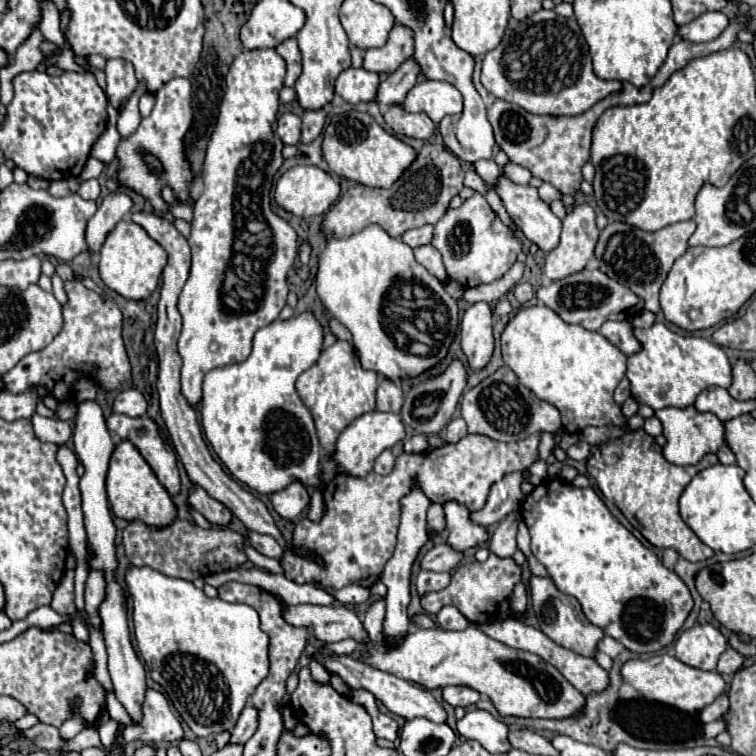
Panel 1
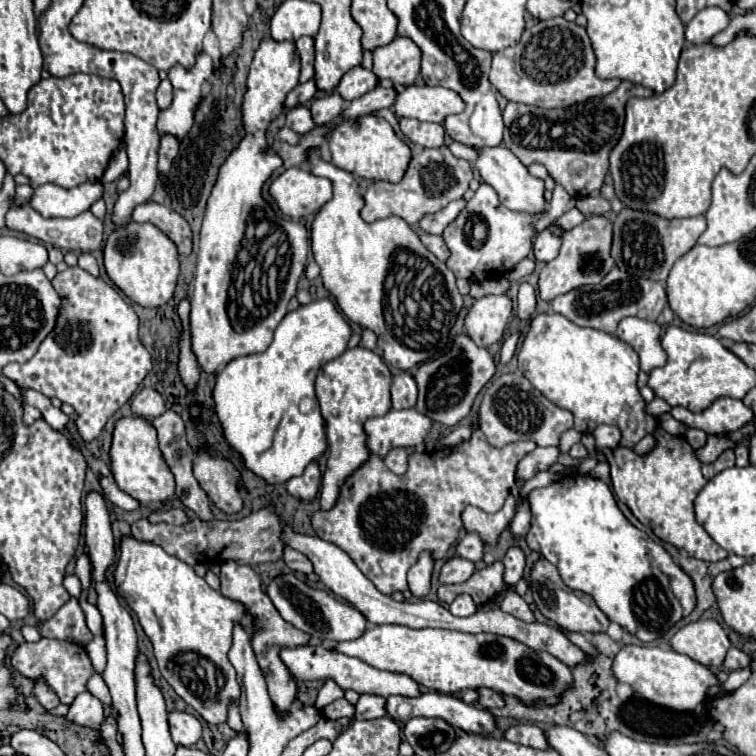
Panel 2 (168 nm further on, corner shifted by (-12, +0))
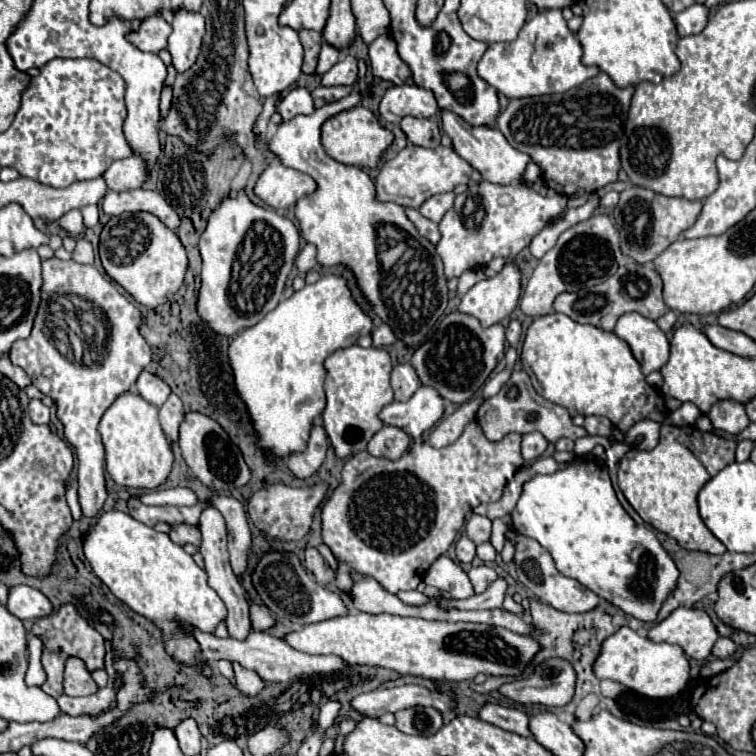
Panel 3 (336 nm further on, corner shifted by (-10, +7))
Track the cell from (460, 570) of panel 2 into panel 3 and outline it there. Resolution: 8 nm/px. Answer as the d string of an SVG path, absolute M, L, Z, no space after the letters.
M462 536L458 542L456 542L456 558L458 562L462 564L470 564L476 556L476 546L474 542L470 542L466 536Z

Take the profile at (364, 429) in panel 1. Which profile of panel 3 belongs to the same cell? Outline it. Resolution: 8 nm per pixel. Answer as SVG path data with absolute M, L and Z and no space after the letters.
M422 386L406 402L392 402L382 408L380 420L386 426L398 426L414 440L430 430L444 414L444 400L434 390Z

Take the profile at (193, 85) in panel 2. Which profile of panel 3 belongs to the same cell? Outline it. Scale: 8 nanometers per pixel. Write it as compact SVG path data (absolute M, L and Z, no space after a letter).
M178 10L172 20L172 34L168 38L168 52L172 54L172 66L176 72L186 72L194 66L204 36L204 18Z

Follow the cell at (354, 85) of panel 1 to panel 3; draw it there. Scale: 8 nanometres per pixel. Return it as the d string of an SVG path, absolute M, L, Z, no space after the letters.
M346 54L336 62L324 76L322 86L356 86L358 84L358 66L356 58Z

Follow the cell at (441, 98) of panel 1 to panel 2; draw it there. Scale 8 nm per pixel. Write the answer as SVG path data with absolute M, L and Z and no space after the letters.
M404 87L394 101L394 115L398 119L412 117L418 121L444 123L446 115L464 111L464 101L446 87Z

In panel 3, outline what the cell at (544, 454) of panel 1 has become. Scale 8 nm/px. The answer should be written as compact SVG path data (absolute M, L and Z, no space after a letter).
M530 432L530 434L524 434L522 438L522 458L524 462L532 462L536 458L540 458L548 448L548 442L542 434L538 432Z

